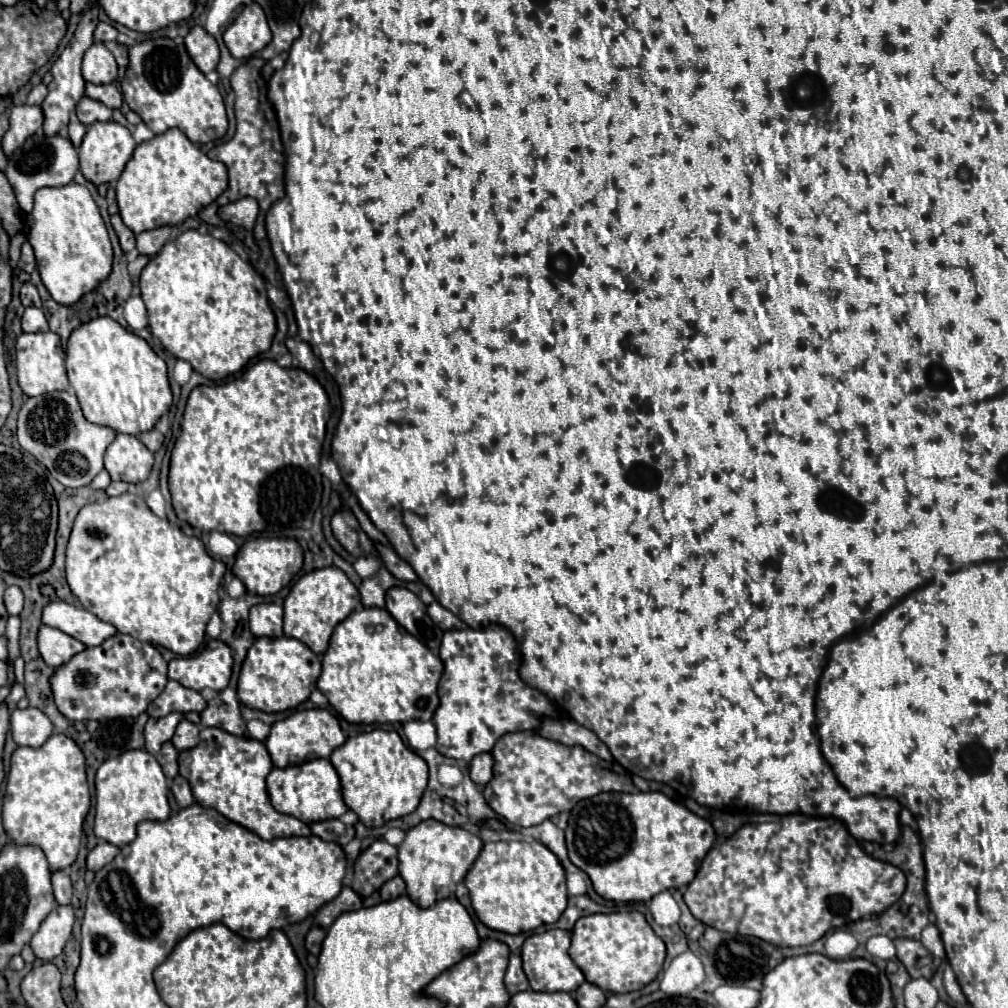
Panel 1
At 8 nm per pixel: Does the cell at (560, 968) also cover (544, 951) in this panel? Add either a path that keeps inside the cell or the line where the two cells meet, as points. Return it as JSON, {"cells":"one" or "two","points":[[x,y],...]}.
{"cells":"one","points":[[557,956]]}

